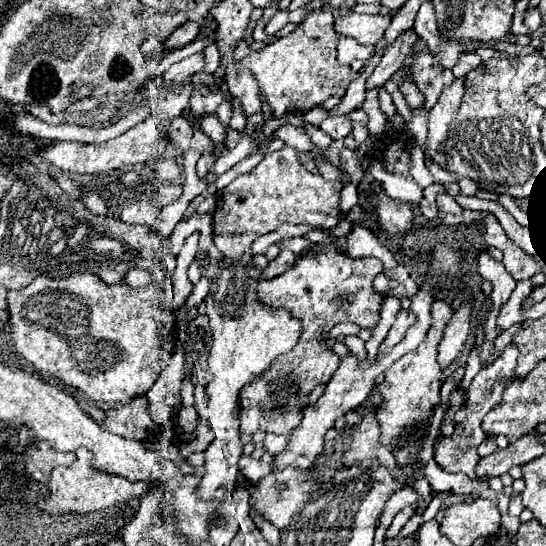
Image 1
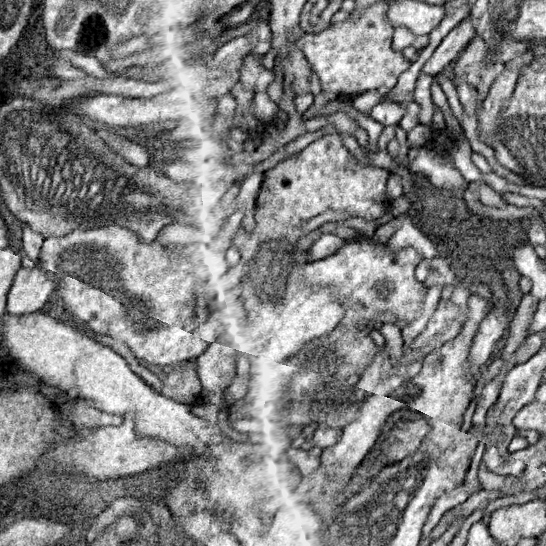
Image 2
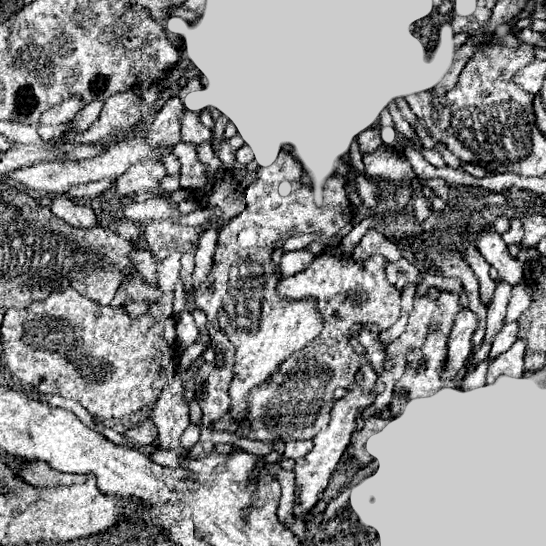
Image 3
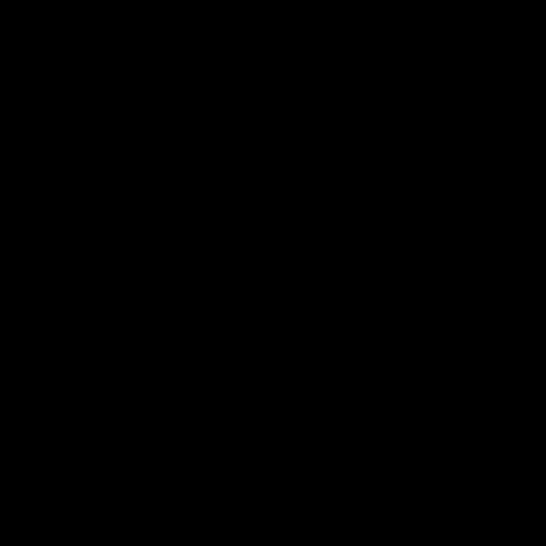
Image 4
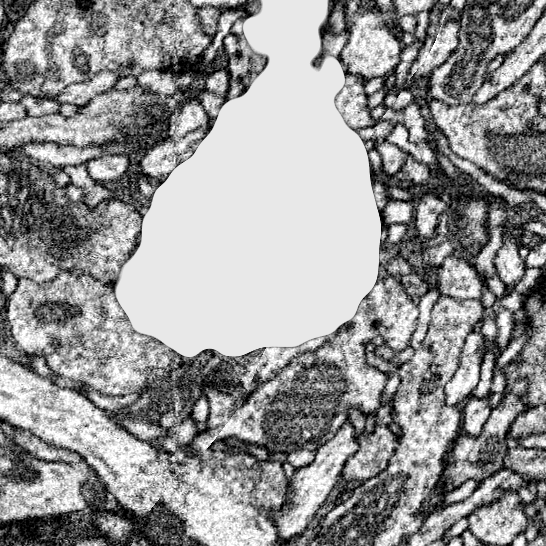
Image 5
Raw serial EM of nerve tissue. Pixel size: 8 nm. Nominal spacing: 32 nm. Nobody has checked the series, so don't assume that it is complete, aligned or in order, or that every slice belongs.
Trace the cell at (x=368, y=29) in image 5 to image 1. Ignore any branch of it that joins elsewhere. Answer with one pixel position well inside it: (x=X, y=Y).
(x=366, y=29)

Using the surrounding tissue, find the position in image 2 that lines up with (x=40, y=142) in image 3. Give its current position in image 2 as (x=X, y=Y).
(x=103, y=75)

